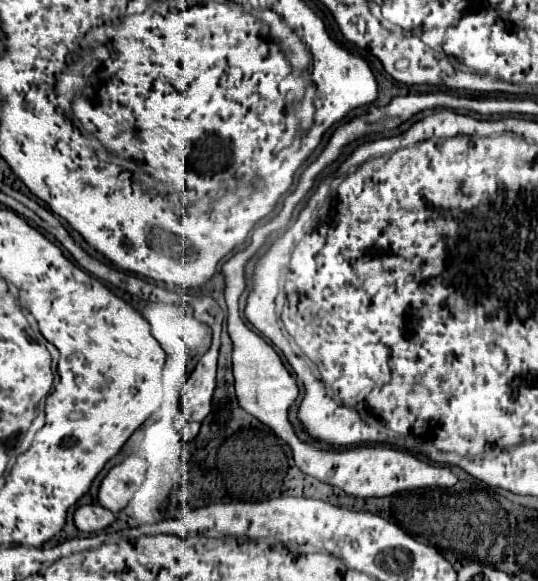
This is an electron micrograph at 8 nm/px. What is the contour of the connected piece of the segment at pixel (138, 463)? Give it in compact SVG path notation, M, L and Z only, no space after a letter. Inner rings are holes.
M128 457L124 463L112 467L98 491L100 505L118 515L130 501L132 493L142 485L144 475L146 461L140 457Z

